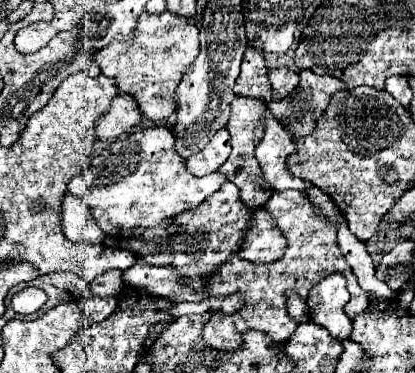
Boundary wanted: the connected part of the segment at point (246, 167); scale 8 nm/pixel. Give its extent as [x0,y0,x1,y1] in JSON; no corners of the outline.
[221,96,273,208]

